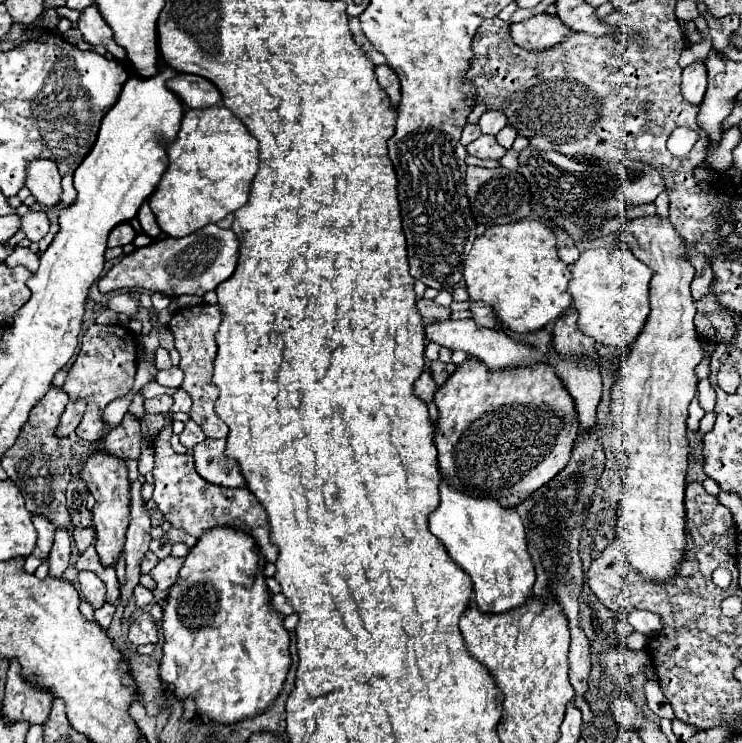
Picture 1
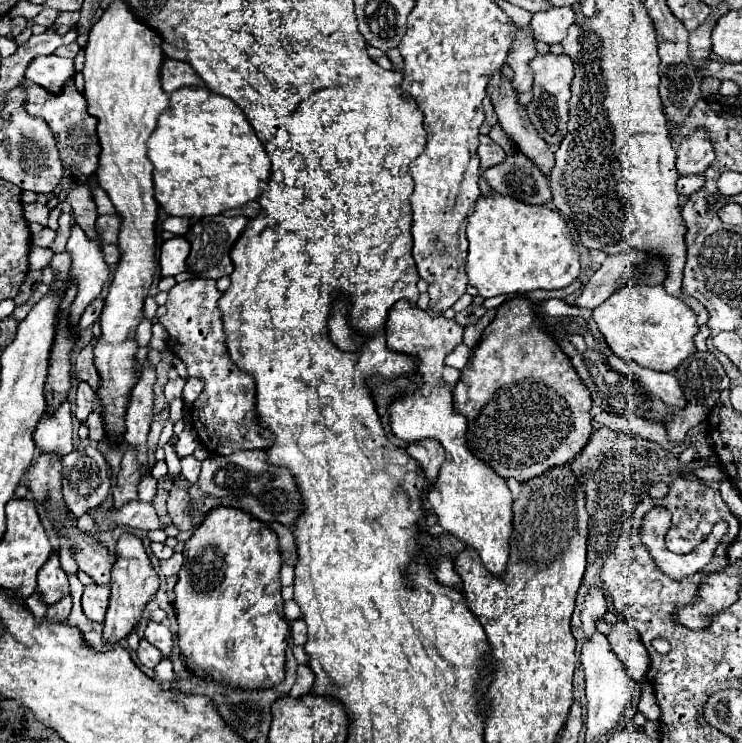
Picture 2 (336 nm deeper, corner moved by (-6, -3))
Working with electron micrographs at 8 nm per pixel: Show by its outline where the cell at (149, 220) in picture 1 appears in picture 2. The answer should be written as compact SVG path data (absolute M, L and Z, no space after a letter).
M172 237L160 247L160 271L162 275L176 277L186 271L186 255L190 253L190 243L186 237Z

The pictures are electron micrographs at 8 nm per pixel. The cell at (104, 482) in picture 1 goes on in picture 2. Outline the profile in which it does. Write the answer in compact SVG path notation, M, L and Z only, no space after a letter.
M122 533L116 543L114 557L116 561L114 561L112 579L110 579L110 603L108 603L106 619L104 619L104 639L108 643L116 643L122 637L128 637L128 633L136 627L144 605L158 591L158 585L160 585L160 579L146 555L146 549L136 535Z

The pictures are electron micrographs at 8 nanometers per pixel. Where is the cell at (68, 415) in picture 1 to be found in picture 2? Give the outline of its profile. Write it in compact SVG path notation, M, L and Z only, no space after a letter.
M80 383L76 391L76 409L74 409L74 415L80 423L84 423L86 417L94 411L94 399L96 399L96 393L90 389L90 385Z

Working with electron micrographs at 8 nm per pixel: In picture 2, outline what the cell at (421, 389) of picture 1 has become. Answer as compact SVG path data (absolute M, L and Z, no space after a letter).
M422 439L422 441L408 443L406 451L422 465L426 479L434 483L438 477L440 465L444 463L444 447L436 439Z

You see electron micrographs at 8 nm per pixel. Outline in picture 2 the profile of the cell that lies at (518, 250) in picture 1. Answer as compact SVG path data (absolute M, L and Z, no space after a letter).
M490 195L480 197L476 211L468 217L468 259L466 259L466 273L468 273L468 285L478 289L478 295L484 299L496 297L496 295L514 295L514 293L526 293L534 289L564 289L568 287L580 273L580 253L578 245L562 219L560 213L540 205L526 205L518 203L516 199L510 199L506 195Z

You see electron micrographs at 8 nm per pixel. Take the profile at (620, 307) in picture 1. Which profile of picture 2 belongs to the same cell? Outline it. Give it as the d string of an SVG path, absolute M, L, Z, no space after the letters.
M662 285L618 287L614 295L592 311L592 317L598 323L606 343L618 357L654 371L674 371L688 355L696 351L696 313L678 297L668 295Z

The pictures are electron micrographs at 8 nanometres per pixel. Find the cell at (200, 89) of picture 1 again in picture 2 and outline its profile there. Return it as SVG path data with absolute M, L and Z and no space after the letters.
M166 59L162 69L162 89L166 93L172 93L180 87L202 87L202 79L192 71L188 63Z

